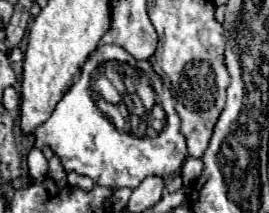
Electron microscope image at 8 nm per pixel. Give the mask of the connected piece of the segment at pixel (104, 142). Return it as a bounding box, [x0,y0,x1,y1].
[34,45,188,189]

